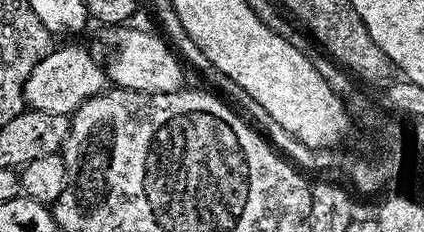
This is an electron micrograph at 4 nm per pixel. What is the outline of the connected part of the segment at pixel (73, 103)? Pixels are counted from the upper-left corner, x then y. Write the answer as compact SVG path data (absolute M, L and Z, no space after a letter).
M77 45L66 49L54 48L31 71L25 84L25 104L28 108L52 113L72 114L88 97L94 97L106 88L106 70L88 53Z

